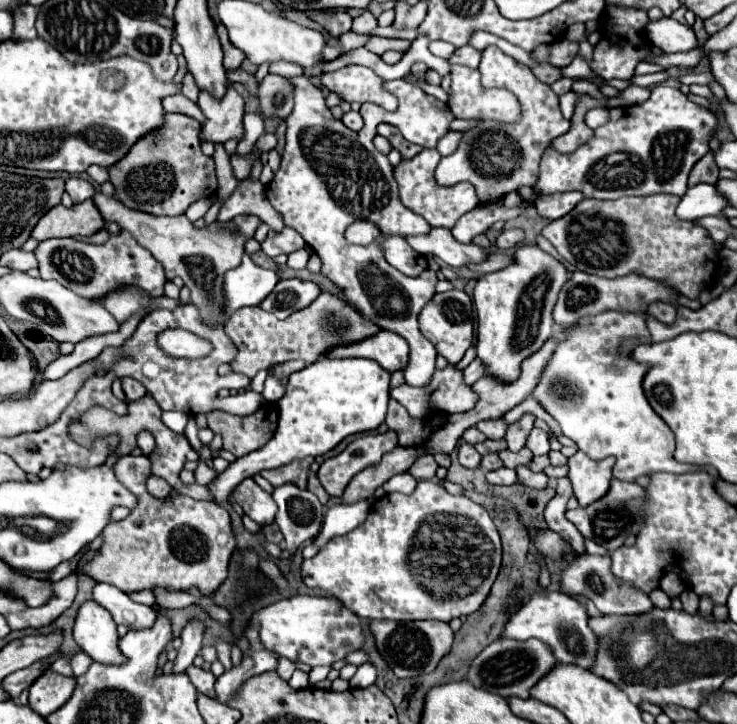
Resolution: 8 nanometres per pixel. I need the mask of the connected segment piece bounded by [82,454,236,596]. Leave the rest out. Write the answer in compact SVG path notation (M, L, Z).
M132 454L122 456L116 462L116 476L138 498L138 504L130 512L128 518L120 522L110 522L104 528L102 532L104 542L94 558L82 562L82 572L96 582L108 582L124 592L154 590L154 588L166 588L172 592L180 592L180 590L198 588L202 596L212 596L220 588L220 584L226 580L228 564L236 548L236 538L230 526L228 512L216 502L198 502L182 494L178 494L172 500L158 500L152 494L148 494L146 480L152 476L148 456L132 456Z

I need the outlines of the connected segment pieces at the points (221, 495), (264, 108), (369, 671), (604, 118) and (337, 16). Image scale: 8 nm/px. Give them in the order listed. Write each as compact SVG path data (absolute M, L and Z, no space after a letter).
M322 358L300 372L294 372L288 380L286 394L276 402L278 426L272 440L248 456L232 462L218 478L208 486L218 504L228 502L230 492L248 476L266 468L280 468L296 458L322 456L340 444L346 436L376 430L386 418L386 406L390 392L390 374L364 358Z
M266 74L258 84L258 112L262 118L280 118L284 120L292 110L292 86L284 76Z
M362 664L358 666L358 672L350 680L352 688L368 688L376 682L376 668L372 664Z
M592 108L592 110L588 110L588 112L586 112L584 122L586 122L586 126L588 126L588 128L592 128L592 130L594 130L596 126L600 126L600 124L608 122L608 110L606 110L606 108Z
M308 12L308 18L318 22L332 38L338 38L352 28L352 18L346 12Z

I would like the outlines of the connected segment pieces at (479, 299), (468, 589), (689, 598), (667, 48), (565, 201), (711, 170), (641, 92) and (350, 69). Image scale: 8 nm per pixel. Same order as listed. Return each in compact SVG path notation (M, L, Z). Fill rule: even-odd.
M520 246L512 266L478 278L474 288L474 306L478 314L476 358L482 360L488 376L502 384L514 382L520 376L522 362L552 338L552 310L564 284L566 266L538 246Z
M418 482L414 494L386 494L376 500L364 524L344 536L334 536L310 560L302 564L302 578L308 588L324 590L340 598L348 608L366 620L442 620L478 612L490 594L502 564L502 544L488 512L466 496L452 496L442 484Z
M686 589L680 595L680 600L683 609L689 614L694 614L697 611L699 605L699 597L689 589Z
M674 18L650 20L646 24L648 40L664 52L688 52L696 48L696 34L690 26L676 22Z
M568 192L568 194L552 194L552 196L538 196L534 200L534 206L542 218L558 220L566 216L574 206L582 200L580 192Z
M708 152L704 158L700 158L690 172L688 186L696 186L700 182L706 182L706 184L716 184L718 182L718 170L716 170L716 164L714 164L712 152Z
M630 86L622 92L620 98L610 98L610 108L616 104L642 104L648 100L650 96L650 88L642 88L642 86Z
M346 66L336 72L322 74L320 84L330 92L336 92L346 102L376 102L388 112L398 108L398 100L392 92L384 88L384 78L380 78L372 68L366 66Z

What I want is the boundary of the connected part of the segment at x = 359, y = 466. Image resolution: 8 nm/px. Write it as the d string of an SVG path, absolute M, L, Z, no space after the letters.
M396 432L362 436L346 446L346 450L334 458L322 462L318 470L318 478L328 492L330 498L340 498L344 494L348 482L364 468L372 466L382 458L382 454L394 450L398 446Z

